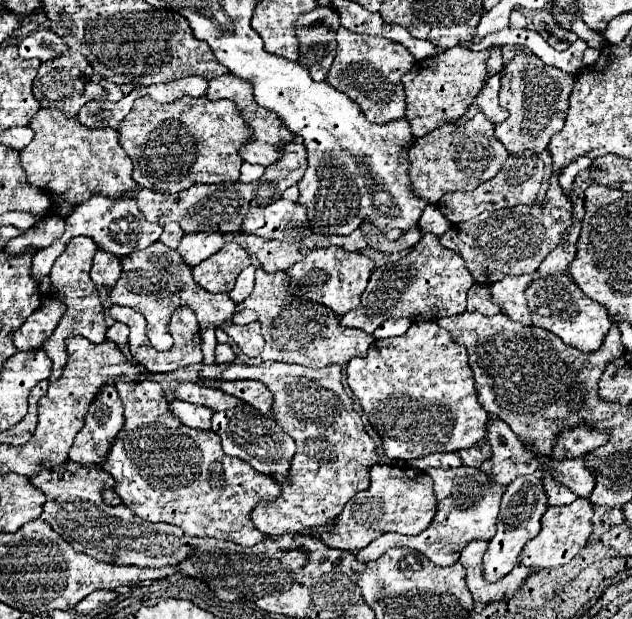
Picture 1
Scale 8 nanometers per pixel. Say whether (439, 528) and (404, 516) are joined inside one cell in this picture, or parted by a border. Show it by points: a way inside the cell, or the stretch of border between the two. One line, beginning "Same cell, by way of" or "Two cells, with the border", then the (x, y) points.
Two cells, with the border (361, 550), (381, 534), (392, 532), (416, 536), (429, 527), (437, 511), (437, 499), (434, 495), (431, 477), (427, 474), (427, 471)

